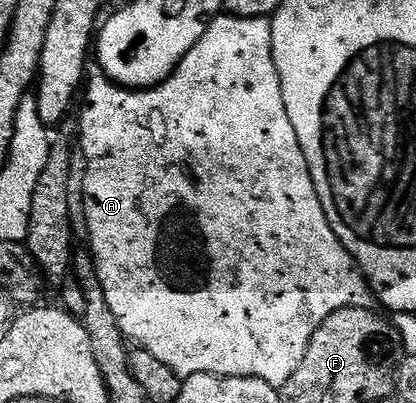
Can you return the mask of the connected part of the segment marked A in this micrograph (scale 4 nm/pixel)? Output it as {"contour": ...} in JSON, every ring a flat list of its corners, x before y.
{"contour":[[216,17,189,55,185,55,170,77,154,89,125,89,108,77,96,77,95,85,86,86,87,106,79,121,78,148,87,160,86,236,91,237,89,252,95,259,105,299,123,336,138,348,149,351,149,355,161,359,169,371,184,379,208,373,218,377,265,379,265,383,276,387,289,383,289,379,293,379,293,371,301,367,301,359,305,359,305,351,309,351,309,343,317,327,321,327,329,315,342,309,371,309,376,300,367,278,341,239,337,239,321,207,317,187,313,187,309,163,305,163,301,143,297,143,297,131,293,131,289,111,285,111,285,95,281,95,281,79,273,59,270,20,266,17]]}

